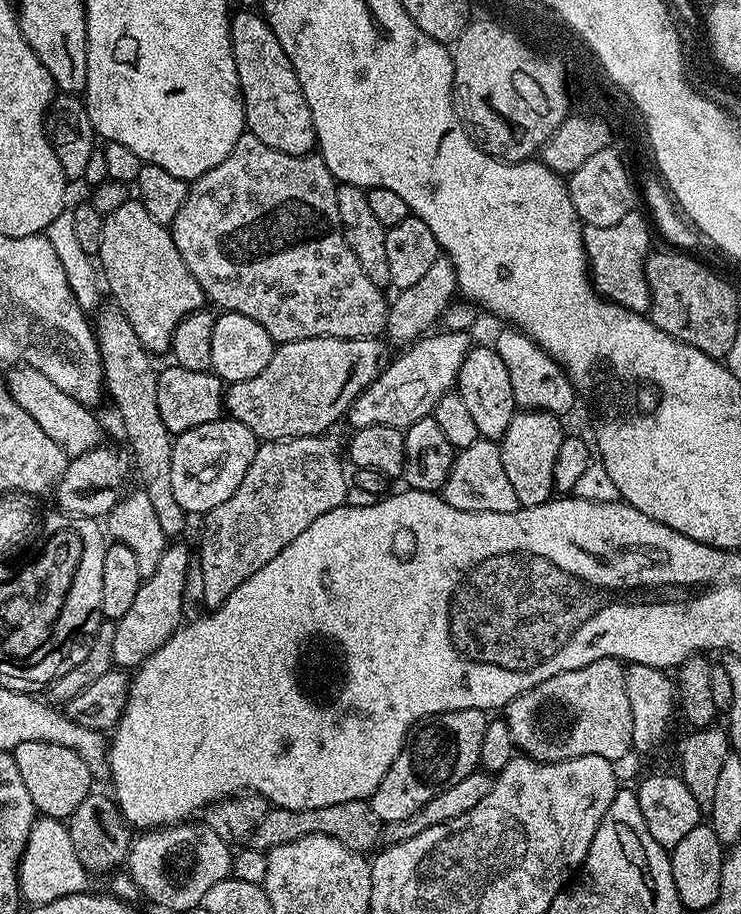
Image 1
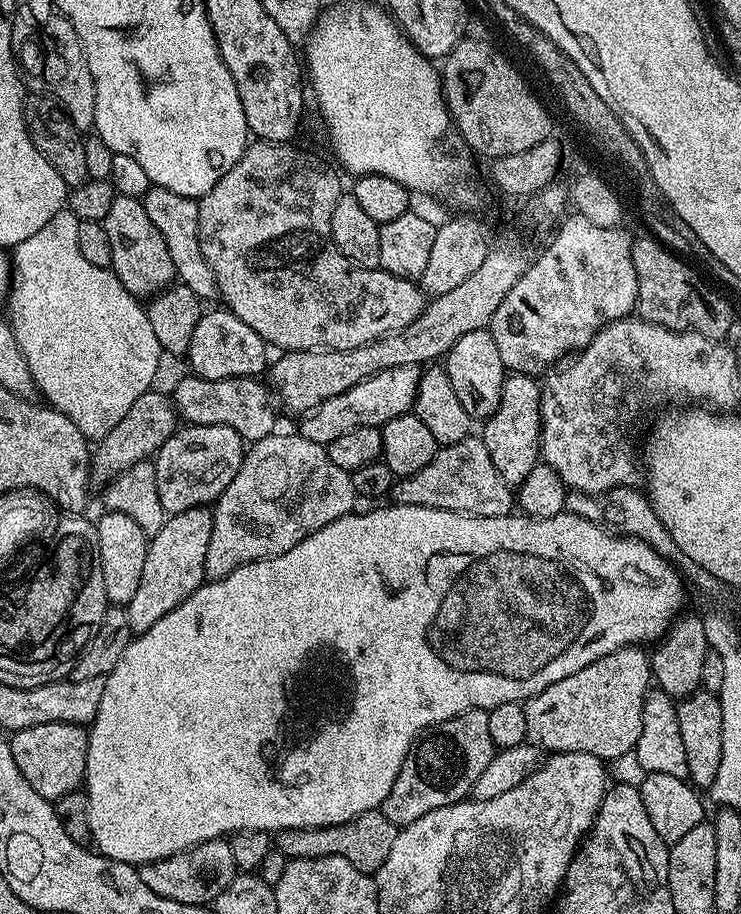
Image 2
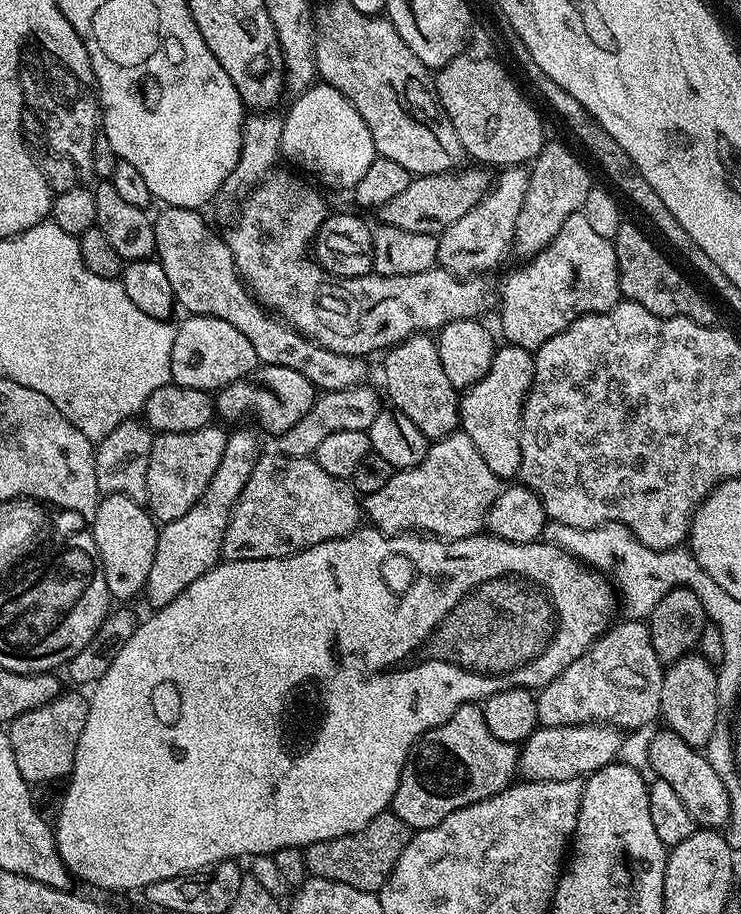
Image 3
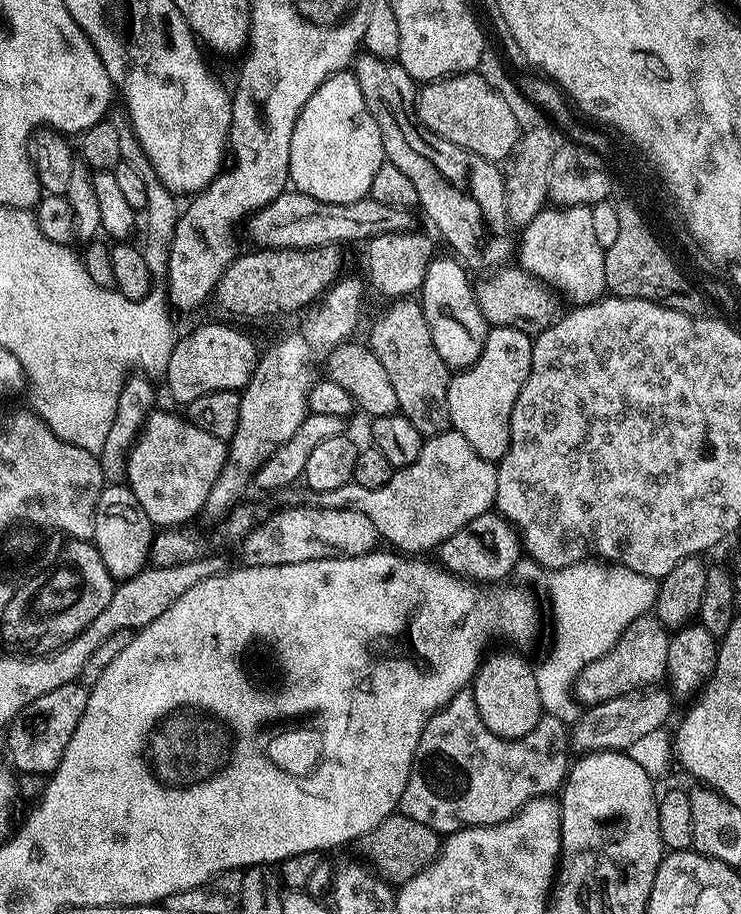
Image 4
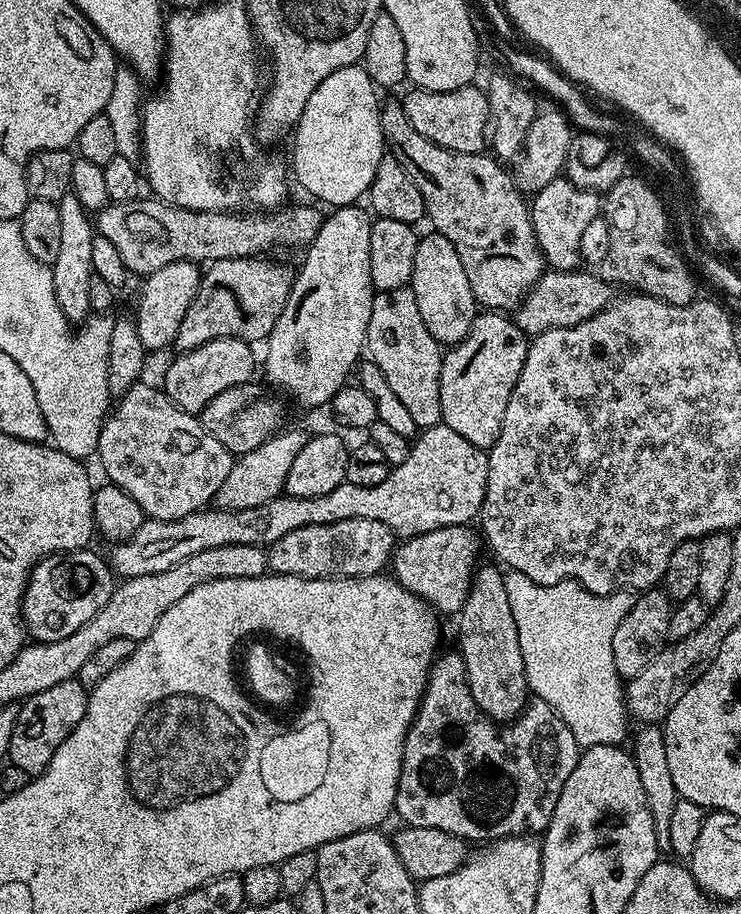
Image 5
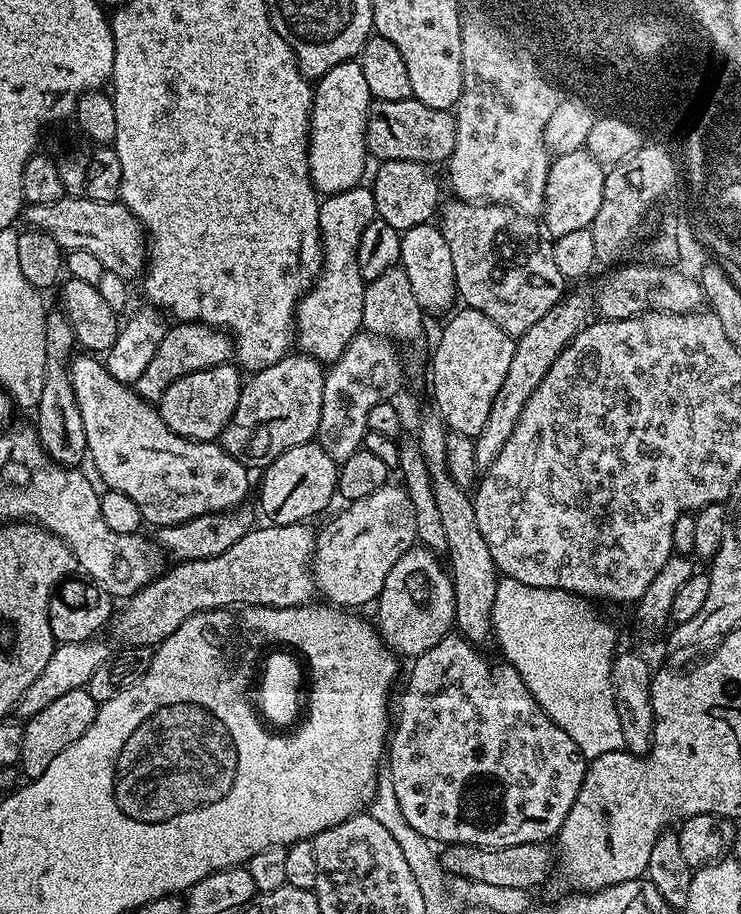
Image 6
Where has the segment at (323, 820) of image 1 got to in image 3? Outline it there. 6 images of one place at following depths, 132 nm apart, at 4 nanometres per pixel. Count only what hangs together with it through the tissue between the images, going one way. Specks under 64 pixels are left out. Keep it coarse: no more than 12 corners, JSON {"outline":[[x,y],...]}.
{"outline":[[391,810],[303,849],[308,876],[379,893],[408,824]]}

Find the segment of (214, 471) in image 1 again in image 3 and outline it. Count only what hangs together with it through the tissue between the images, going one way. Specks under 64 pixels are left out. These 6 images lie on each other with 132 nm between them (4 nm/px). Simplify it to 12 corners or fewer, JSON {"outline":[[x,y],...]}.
{"outline":[[227,431],[153,439],[146,507],[182,518],[210,486]]}

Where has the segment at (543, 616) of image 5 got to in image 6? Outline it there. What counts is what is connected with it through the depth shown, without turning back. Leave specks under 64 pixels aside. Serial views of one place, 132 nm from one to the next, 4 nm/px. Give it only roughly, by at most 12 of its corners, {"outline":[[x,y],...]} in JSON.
{"outline":[[501,575],[492,636],[585,761],[625,745],[616,632]]}

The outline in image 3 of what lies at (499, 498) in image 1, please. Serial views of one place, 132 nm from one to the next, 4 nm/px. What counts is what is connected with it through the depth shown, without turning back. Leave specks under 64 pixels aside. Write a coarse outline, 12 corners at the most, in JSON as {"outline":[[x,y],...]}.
{"outline":[[462,430],[363,497],[371,527],[465,540],[502,482]]}

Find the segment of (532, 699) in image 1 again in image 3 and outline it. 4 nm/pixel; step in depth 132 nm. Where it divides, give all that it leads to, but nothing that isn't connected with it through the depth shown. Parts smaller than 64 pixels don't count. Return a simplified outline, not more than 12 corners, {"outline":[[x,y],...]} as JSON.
{"outline":[[647,623],[605,630],[539,689],[543,727],[651,725],[665,665]]}

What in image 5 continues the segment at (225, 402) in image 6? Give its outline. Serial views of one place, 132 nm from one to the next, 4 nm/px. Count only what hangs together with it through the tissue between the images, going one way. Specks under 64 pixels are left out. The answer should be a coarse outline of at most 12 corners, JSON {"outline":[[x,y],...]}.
{"outline":[[218,338],[180,352],[162,390],[182,410],[258,372],[253,345]]}

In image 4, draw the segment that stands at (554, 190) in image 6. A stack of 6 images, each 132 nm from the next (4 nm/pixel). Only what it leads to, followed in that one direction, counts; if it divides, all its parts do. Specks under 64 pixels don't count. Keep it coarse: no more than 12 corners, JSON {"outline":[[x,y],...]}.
{"outline":[[587,204],[545,207],[519,267],[569,305],[606,292]]}

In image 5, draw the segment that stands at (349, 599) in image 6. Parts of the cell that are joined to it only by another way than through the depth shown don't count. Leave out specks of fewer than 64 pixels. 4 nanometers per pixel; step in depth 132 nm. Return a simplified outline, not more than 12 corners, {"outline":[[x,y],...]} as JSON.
{"outline":[[385,524],[302,526],[267,549],[268,568],[309,578],[389,567]]}

